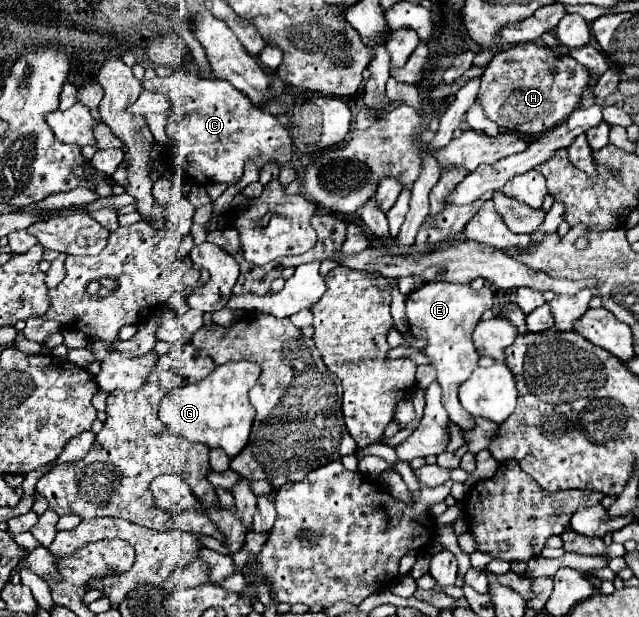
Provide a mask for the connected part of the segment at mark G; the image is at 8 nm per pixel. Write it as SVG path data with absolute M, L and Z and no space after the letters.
M248 360L216 366L216 370L212 370L204 380L180 386L166 394L160 402L160 420L176 436L208 444L210 448L222 448L230 458L234 458L246 446L252 430L254 406L248 400L248 390L256 384L258 376L258 364Z

